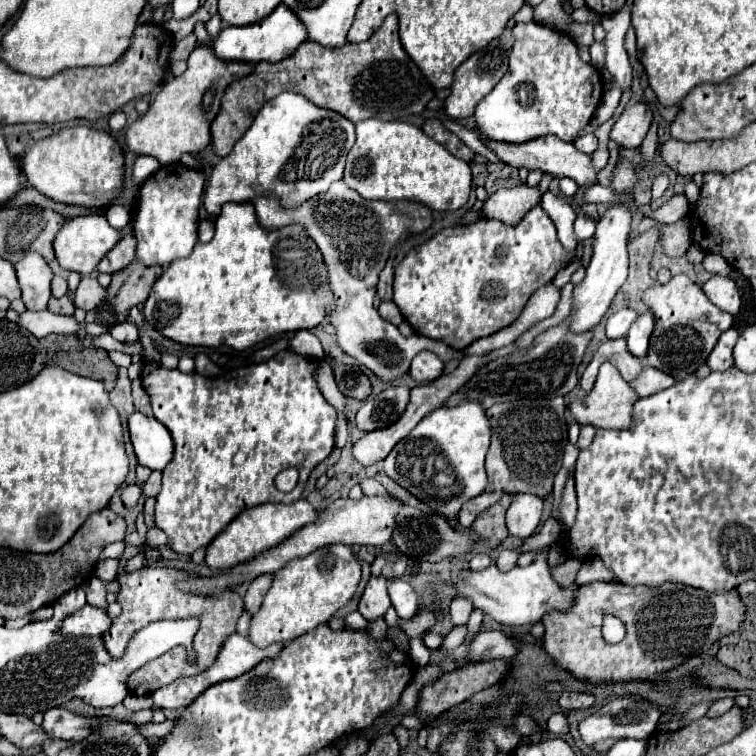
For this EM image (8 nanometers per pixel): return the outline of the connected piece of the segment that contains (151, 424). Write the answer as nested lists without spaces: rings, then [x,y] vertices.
[[[135,412],[129,418],[129,432],[135,456],[141,466],[163,470],[169,464],[169,460],[173,458],[173,438],[159,420]]]

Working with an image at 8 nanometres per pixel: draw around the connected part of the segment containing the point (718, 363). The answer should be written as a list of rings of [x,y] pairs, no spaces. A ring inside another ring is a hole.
[[[729,328],[727,332],[721,334],[717,346],[713,348],[713,352],[707,360],[711,370],[723,372],[723,370],[729,370],[733,366],[733,346],[735,346],[737,338],[739,338],[739,332],[735,328]]]

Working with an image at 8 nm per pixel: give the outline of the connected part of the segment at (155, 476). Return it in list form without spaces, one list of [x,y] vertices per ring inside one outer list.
[[[153,472],[153,474],[149,476],[149,480],[145,482],[145,486],[143,486],[143,492],[145,492],[145,496],[157,498],[159,490],[161,490],[161,472]]]

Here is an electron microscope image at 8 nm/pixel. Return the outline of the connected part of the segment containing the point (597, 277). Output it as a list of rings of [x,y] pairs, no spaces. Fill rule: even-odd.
[[[613,204],[597,222],[593,256],[587,266],[585,280],[575,286],[573,290],[573,308],[571,308],[571,330],[585,332],[595,328],[605,312],[609,310],[617,290],[627,280],[627,238],[629,238],[629,224],[631,224],[631,210],[627,204]]]

